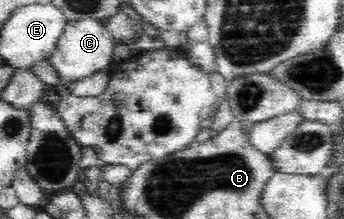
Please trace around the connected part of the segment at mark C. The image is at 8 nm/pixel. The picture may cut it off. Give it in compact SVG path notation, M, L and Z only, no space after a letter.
M100 19L69 20L64 34L58 39L57 47L50 55L51 66L66 84L70 81L92 76L91 74L95 74L97 70L112 66L114 41L113 35L106 26L103 26Z

